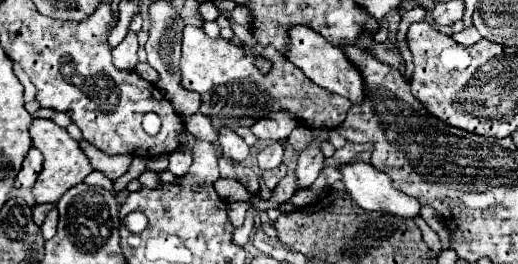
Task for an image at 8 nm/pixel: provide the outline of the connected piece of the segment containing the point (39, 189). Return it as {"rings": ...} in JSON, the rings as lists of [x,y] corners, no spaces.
{"rings":[[[34,119],[30,125],[30,137],[34,147],[40,149],[44,155],[44,169],[38,175],[36,185],[32,187],[36,203],[56,203],[70,187],[82,183],[84,177],[92,173],[90,159],[84,155],[78,141],[74,141],[70,133],[60,125],[56,125],[52,119]]]}

